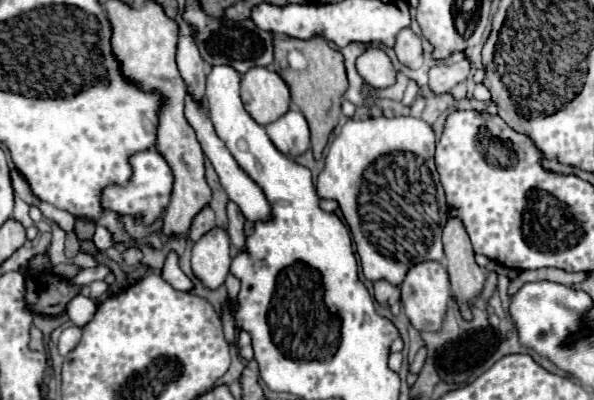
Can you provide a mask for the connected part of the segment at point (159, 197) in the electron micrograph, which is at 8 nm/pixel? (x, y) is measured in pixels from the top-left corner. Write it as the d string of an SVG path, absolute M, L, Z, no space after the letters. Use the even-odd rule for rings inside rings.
M145 150L135 154L135 158L131 158L131 166L133 166L131 182L127 186L109 186L103 192L103 206L107 210L113 210L125 216L143 216L143 222L151 224L155 218L163 214L163 210L169 204L171 190L173 190L171 166L167 164L167 160L159 150Z

